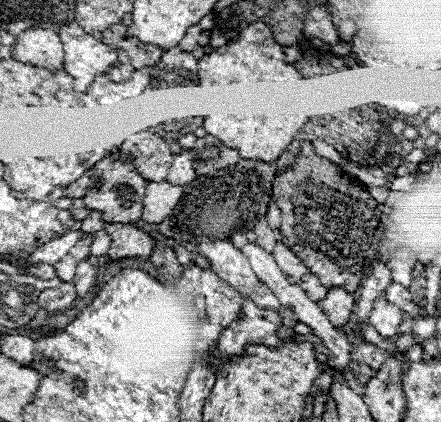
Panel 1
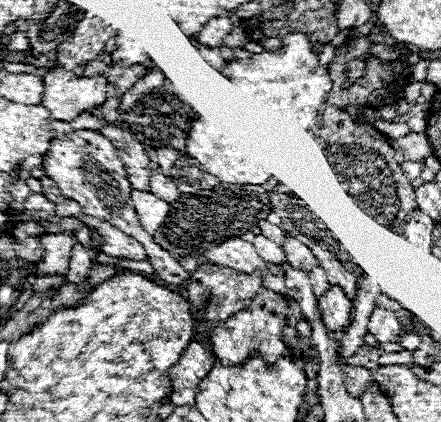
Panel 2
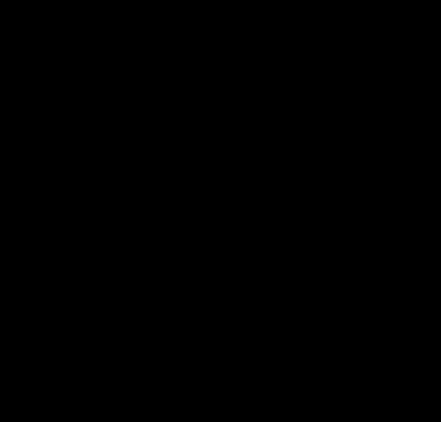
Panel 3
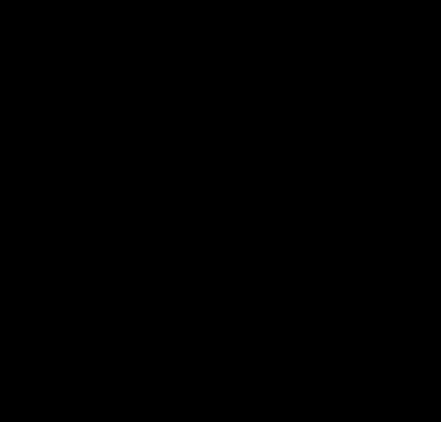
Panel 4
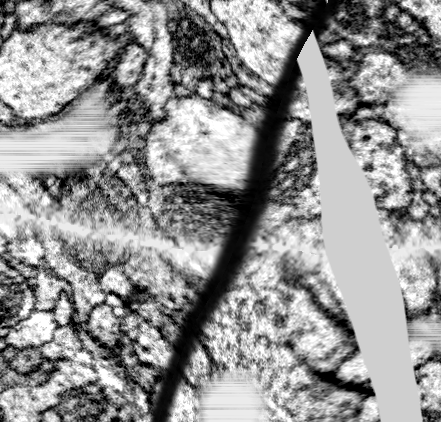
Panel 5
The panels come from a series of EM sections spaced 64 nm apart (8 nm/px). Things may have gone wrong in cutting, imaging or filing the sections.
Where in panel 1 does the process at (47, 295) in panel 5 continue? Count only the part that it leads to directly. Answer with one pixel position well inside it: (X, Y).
(405, 260)

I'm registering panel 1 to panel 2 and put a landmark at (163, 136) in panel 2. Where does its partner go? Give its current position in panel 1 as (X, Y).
(183, 127)

